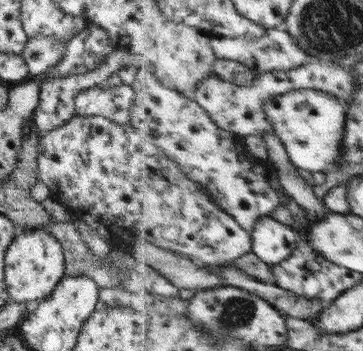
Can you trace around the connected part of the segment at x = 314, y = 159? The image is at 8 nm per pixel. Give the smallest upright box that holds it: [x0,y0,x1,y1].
[264,89,347,173]

